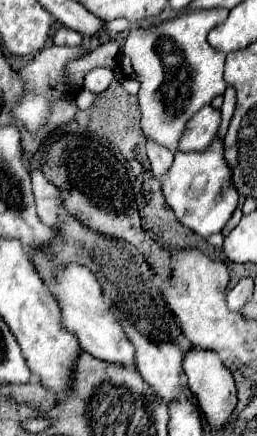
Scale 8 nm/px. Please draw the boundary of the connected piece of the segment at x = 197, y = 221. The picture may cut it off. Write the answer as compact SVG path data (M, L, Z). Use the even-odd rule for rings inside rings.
M214 140L208 152L176 152L174 164L162 182L162 190L178 222L202 238L220 232L238 206L238 192L232 184L232 170L224 160L220 140Z

